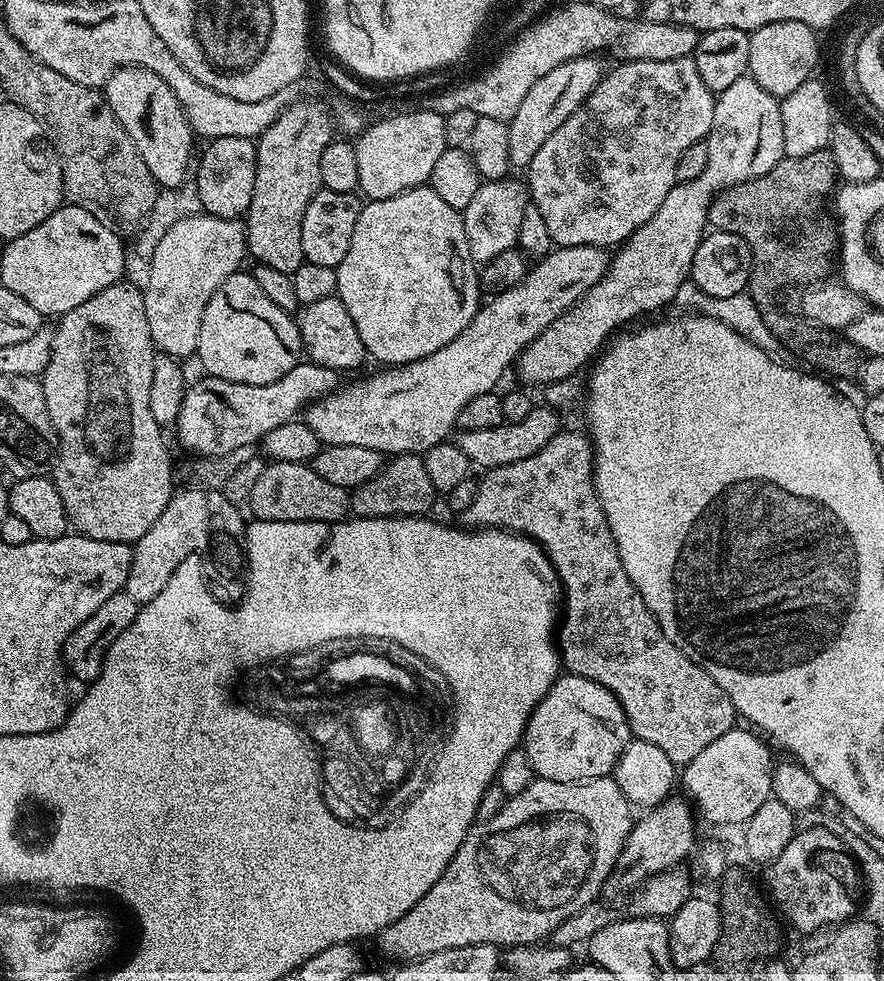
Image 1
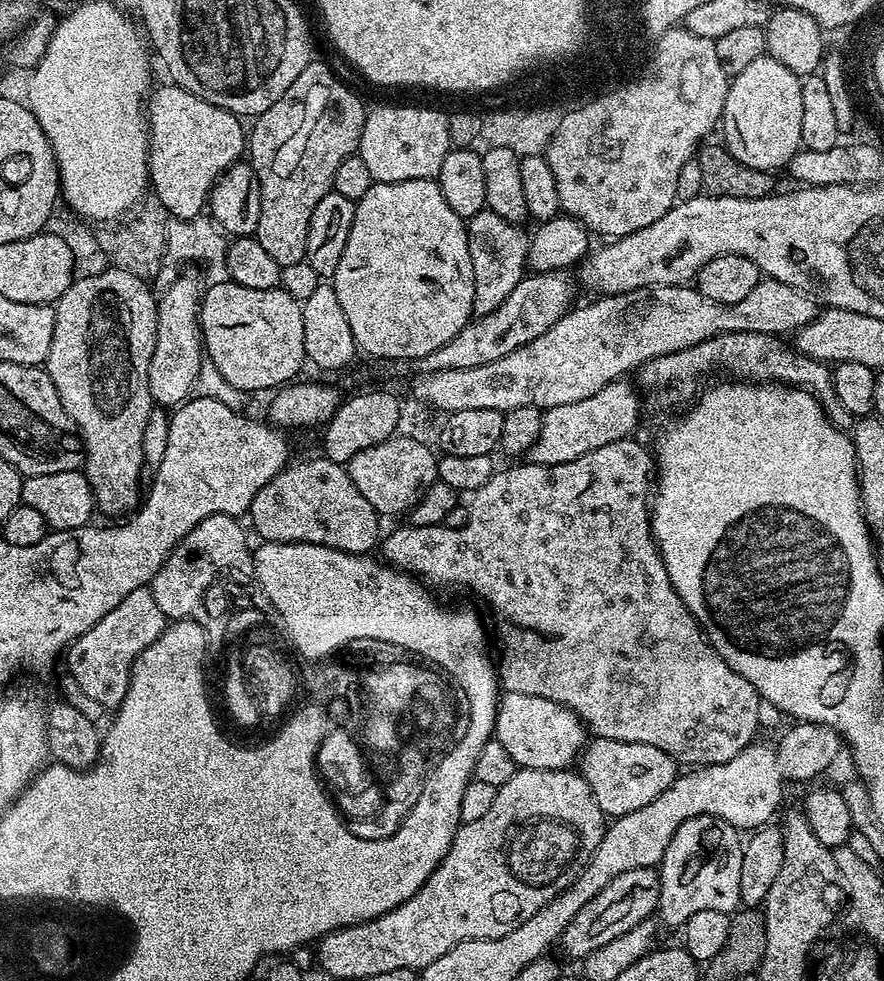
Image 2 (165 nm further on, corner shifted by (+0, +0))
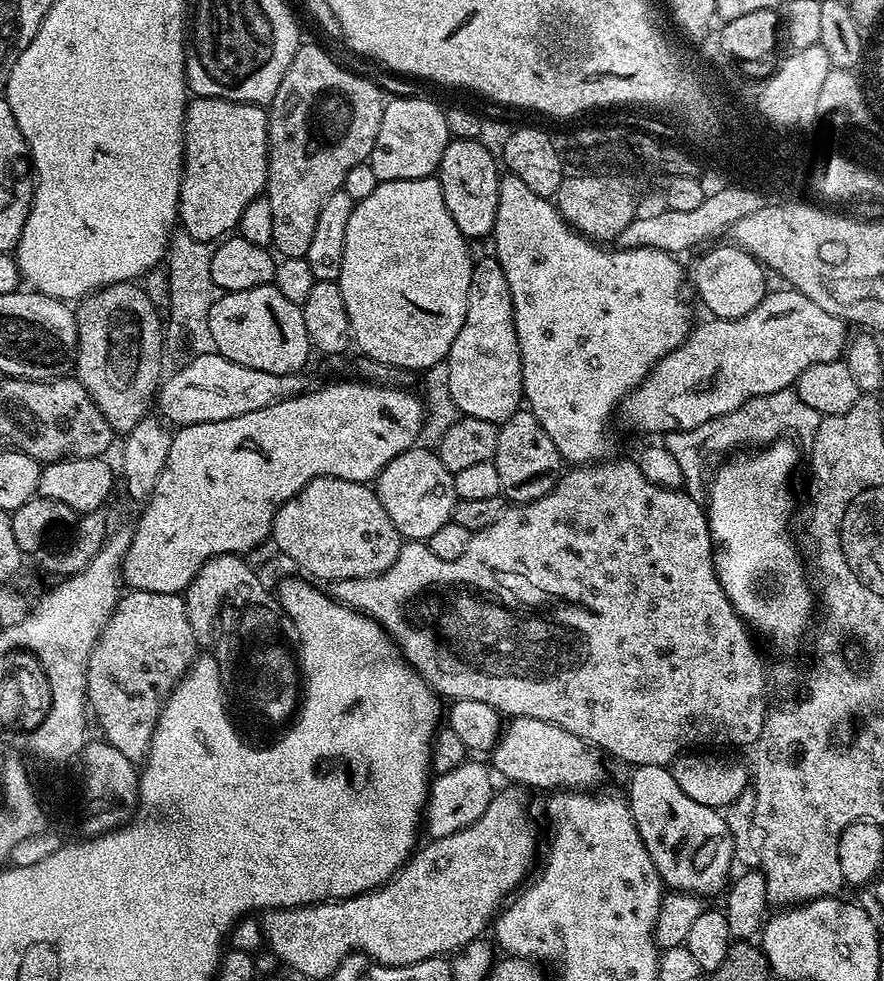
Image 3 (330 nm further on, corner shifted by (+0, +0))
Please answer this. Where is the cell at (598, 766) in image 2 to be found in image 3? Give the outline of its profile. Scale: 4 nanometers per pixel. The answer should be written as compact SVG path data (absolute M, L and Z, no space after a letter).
M517 716L507 721L506 727L501 731L500 739L497 740L495 748L490 753L490 764L497 773L501 772L502 775L516 786L532 786L534 788L548 788L547 790L592 790L597 787L596 784L604 776L604 760L600 749L592 744L587 744L582 738L578 738L578 734L570 734L570 730L562 730L562 726L554 726L554 722L542 722L538 718L526 718L525 716Z

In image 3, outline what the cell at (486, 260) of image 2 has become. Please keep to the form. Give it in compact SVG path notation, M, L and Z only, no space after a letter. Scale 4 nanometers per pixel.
M485 258L473 263L470 290L466 302L466 318L462 322L462 330L458 330L458 338L454 338L454 346L450 346L446 363L449 366L450 398L457 403L461 416L482 418L486 422L499 426L522 408L524 394L522 362L514 326L510 286L506 282L506 274L502 266L495 258Z

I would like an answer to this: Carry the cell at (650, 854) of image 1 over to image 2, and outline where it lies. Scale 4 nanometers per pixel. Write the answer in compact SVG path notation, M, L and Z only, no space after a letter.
M639 868L626 870L626 874L618 874L607 886L602 886L578 914L574 914L574 922L566 926L558 941L559 947L564 947L564 952L570 959L583 962L588 955L598 946L606 946L618 938L618 934L626 934L638 922L649 919L657 911L660 903L660 874L656 868Z

